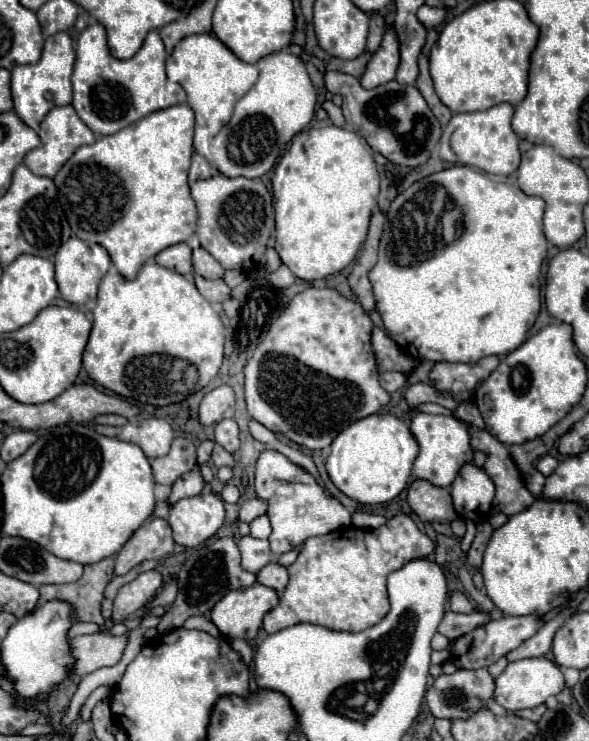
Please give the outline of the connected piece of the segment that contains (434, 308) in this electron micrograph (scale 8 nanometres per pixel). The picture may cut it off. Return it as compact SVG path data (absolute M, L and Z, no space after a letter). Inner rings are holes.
M455 165L451 169L433 173L417 183L413 183L407 191L399 193L395 201L391 203L387 211L387 223L383 229L381 245L379 245L379 261L371 269L369 279L373 283L375 291L375 301L377 301L377 311L381 313L383 325L391 339L411 357L415 359L427 359L427 361L461 361L461 363L475 363L483 357L489 355L507 355L515 347L519 347L531 325L535 323L541 307L539 299L539 275L541 275L541 265L547 255L547 239L543 235L543 209L545 201L539 197L529 197L521 189L509 185L509 183L499 183L493 181L487 173L467 167L467 165Z

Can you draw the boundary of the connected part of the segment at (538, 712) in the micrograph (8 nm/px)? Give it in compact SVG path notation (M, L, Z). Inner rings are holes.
M539 705L539 707L533 707L533 709L521 709L517 715L523 717L523 719L529 719L529 721L539 721L545 711L547 711L547 707Z

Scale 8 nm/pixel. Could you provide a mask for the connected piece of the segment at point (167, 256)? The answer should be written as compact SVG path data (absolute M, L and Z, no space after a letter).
M177 243L167 249L163 249L155 261L171 271L177 271L181 275L191 275L193 265L191 265L191 247L187 243Z

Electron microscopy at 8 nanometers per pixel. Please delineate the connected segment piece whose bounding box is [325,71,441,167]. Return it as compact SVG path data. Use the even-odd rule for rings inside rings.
M327 71L325 89L343 95L343 115L347 125L365 137L375 153L381 153L395 165L417 167L429 159L431 151L439 143L441 125L415 85L399 85L397 81L389 81L377 89L367 91L361 87L357 77L339 71ZM343 85L349 85L347 93L343 93Z

